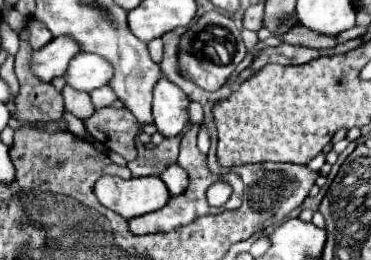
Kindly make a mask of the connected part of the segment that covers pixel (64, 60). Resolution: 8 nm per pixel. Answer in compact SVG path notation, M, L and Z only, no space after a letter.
M57 36L41 50L35 50L31 60L31 70L37 78L51 82L55 76L65 74L69 60L75 58L75 54L79 52L81 52L81 46L71 36Z

